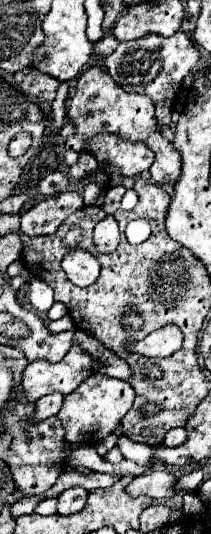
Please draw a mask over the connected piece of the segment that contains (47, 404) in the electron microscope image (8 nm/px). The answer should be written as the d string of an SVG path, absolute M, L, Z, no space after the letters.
M49 393L45 397L41 397L39 401L35 401L35 411L31 415L31 423L37 425L39 421L51 417L51 415L57 415L57 411L61 409L61 403L63 403L63 395L61 393Z

